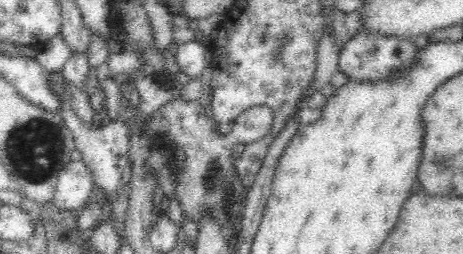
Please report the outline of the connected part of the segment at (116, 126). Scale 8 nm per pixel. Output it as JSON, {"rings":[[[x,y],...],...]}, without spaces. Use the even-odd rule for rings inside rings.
{"rings":[[[51,85],[53,91],[59,93],[59,97],[63,99],[63,112],[61,116],[65,119],[65,124],[75,137],[75,146],[82,154],[82,159],[87,163],[87,167],[91,171],[94,179],[94,188],[92,196],[106,196],[107,203],[116,202],[115,197],[118,192],[118,186],[122,178],[123,170],[127,168],[128,148],[129,148],[129,125],[121,119],[115,119],[108,125],[100,125],[98,128],[91,127],[91,124],[83,121],[71,107],[71,96],[65,91],[62,85]]]}

